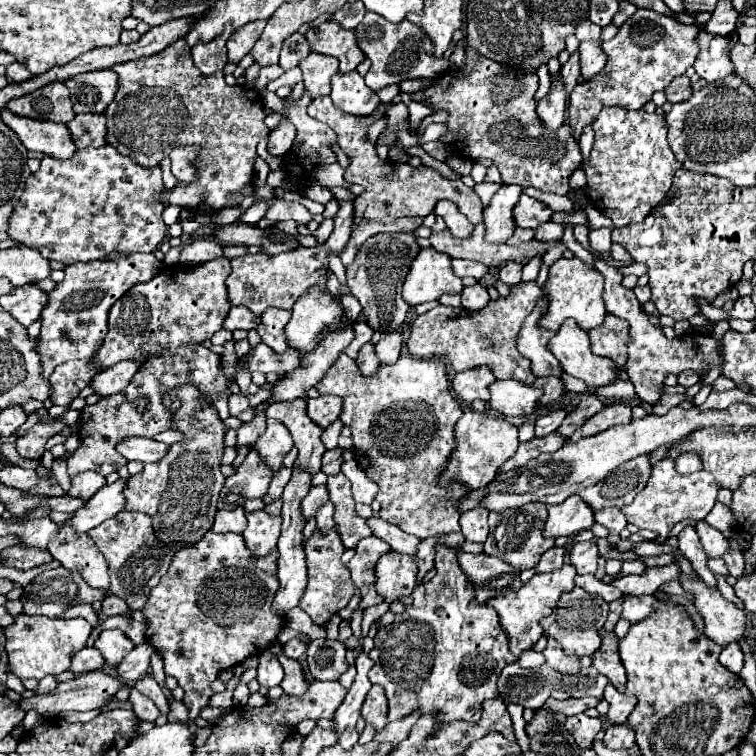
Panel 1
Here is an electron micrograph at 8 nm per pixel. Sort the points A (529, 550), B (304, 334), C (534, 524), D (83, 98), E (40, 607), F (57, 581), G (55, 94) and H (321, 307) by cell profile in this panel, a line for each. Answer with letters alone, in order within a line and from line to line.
A C
B H
D
E F
G

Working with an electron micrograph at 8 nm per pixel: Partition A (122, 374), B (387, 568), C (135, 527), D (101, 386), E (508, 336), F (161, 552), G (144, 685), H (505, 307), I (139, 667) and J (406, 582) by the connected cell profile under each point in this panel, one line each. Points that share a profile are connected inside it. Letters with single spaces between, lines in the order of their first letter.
A D
B J
C F
E H
G
I

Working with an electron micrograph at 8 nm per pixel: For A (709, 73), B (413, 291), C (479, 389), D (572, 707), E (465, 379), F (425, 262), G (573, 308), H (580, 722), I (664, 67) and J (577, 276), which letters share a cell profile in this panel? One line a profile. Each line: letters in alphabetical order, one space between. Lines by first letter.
A
B F
C E
D
G J
H
I

